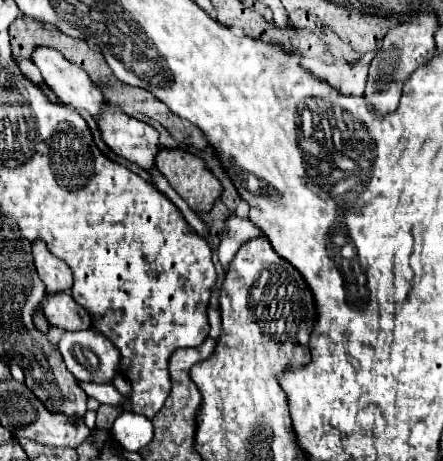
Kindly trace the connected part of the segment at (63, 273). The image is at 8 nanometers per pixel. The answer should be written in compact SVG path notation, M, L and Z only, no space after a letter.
M43 240L33 242L33 258L39 278L43 280L47 292L69 292L71 290L71 270L55 258Z

